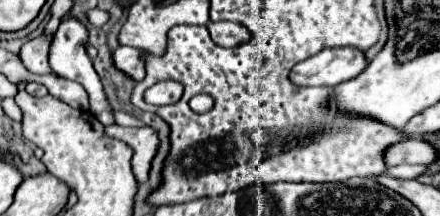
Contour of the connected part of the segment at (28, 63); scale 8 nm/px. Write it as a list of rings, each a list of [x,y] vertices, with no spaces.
[[[53,33],[49,35],[41,35],[37,39],[31,39],[29,43],[23,45],[21,49],[21,61],[23,65],[37,75],[47,75],[53,73],[49,67],[49,41],[53,39]]]

